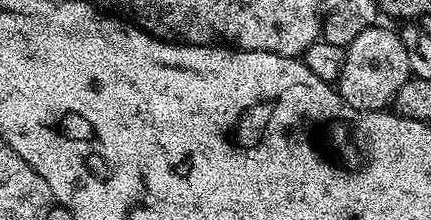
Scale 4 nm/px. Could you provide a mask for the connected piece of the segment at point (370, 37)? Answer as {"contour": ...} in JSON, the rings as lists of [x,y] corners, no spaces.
{"contour":[[[375,24],[371,26],[369,29],[360,32],[360,35],[357,35],[356,39],[352,39],[350,45],[345,47],[345,57],[343,59],[343,67],[339,73],[338,80],[336,82],[336,88],[338,90],[338,94],[348,102],[352,107],[356,107],[357,109],[380,109],[385,110],[387,106],[393,102],[394,97],[400,91],[400,87],[404,87],[404,83],[409,81],[412,74],[409,67],[409,59],[408,59],[408,51],[406,50],[405,43],[403,43],[401,36],[397,32],[393,33],[390,29],[381,29],[381,24]]]}

